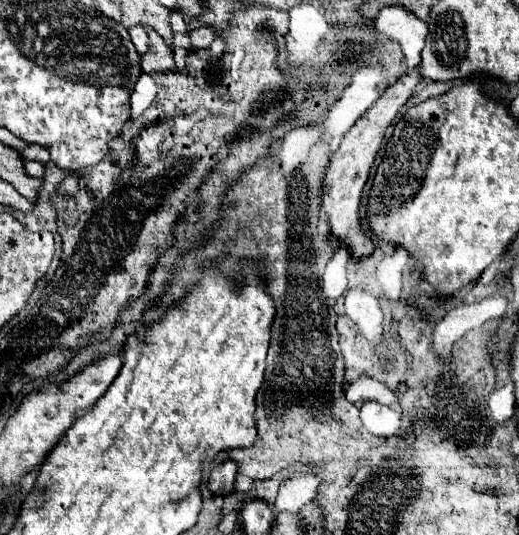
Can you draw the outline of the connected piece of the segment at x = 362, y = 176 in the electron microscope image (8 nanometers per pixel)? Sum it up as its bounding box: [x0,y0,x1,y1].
[323,66,421,256]

